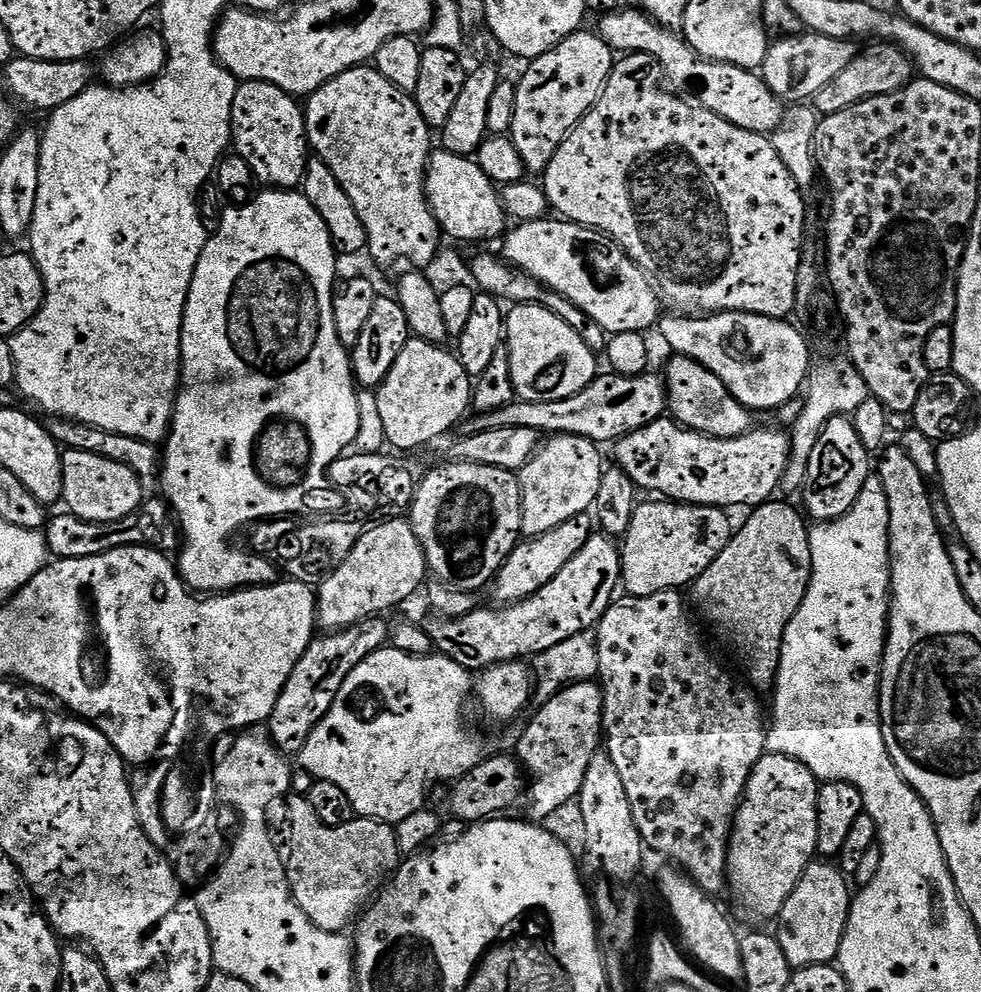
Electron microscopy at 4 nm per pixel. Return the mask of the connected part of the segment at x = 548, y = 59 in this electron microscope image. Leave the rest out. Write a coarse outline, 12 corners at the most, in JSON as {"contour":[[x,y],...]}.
{"contour":[[581,30],[525,67],[510,139],[542,174],[614,49]]}

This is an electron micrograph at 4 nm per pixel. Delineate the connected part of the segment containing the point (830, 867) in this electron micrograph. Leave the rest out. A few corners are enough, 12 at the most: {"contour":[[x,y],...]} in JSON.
{"contour":[[808,865],[775,921],[793,970],[832,964],[854,899]]}

